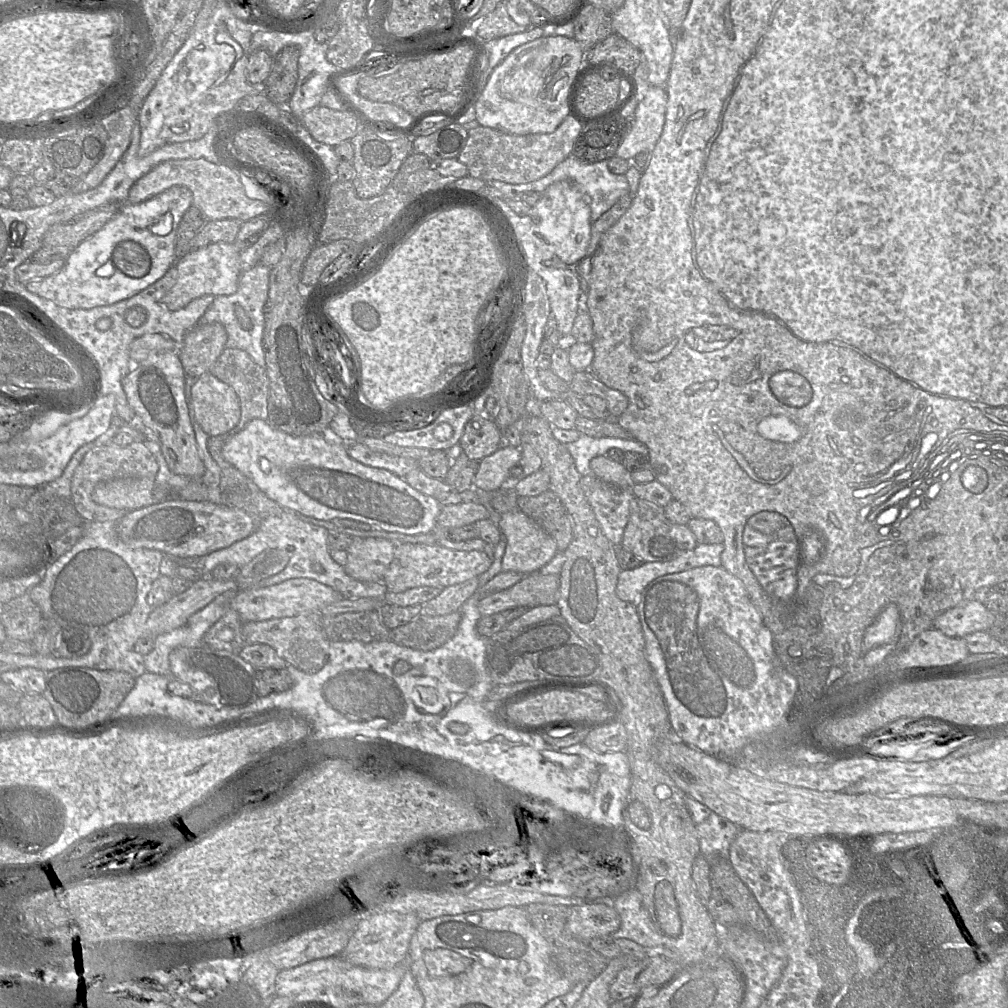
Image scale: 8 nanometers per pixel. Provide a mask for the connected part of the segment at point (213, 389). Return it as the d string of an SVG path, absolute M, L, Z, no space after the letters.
M210 371L194 380L191 404L196 422L209 437L231 431L241 417L240 402L234 389Z

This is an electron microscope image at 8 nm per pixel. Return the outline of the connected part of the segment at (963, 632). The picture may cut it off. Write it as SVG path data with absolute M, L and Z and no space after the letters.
M973 599L939 615L933 628L949 637L963 638L976 631L988 631L995 617L983 603Z

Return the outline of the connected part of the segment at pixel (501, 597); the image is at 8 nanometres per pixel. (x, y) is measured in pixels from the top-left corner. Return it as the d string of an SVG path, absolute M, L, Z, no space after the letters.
M533 572L524 575L508 589L483 595L478 609L482 616L489 616L514 607L531 609L541 605L557 605L559 587L560 575Z

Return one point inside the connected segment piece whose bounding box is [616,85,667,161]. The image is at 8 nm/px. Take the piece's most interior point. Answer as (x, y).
(644, 131)

